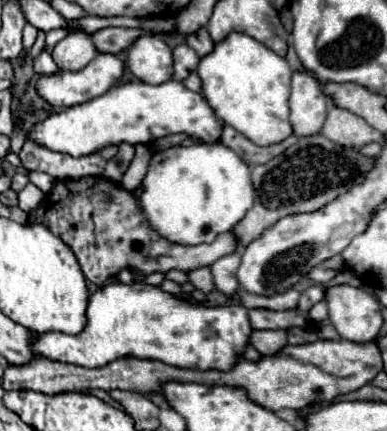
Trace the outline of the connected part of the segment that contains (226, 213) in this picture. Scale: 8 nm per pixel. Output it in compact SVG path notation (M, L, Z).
M201 143L189 147L169 147L165 151L157 151L151 157L149 171L143 179L143 193L139 197L141 209L147 213L153 229L159 229L163 237L175 241L179 245L201 245L211 243L219 233L231 231L251 209L255 199L255 189L249 177L249 165L241 161L241 157L225 147L223 143Z

